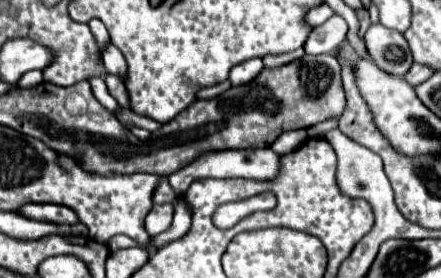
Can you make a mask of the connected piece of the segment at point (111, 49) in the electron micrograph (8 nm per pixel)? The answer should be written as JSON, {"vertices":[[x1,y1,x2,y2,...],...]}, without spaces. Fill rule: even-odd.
{"vertices":[[108,46,108,50,104,52,104,66,106,66,106,72,118,76,118,78,126,78,128,74,128,68,126,68,126,60,122,56,122,52,116,48,116,46]]}

